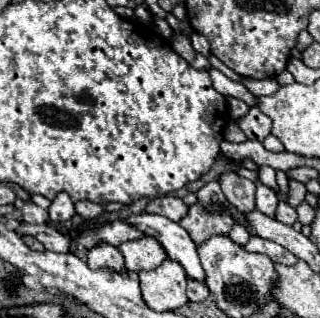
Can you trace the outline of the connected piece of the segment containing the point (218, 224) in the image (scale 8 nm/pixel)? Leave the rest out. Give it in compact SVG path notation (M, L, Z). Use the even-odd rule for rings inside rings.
M197 202L189 208L187 216L179 224L189 232L195 244L203 244L213 234L229 234L229 226L233 228L235 220L229 218L227 212L211 212Z

